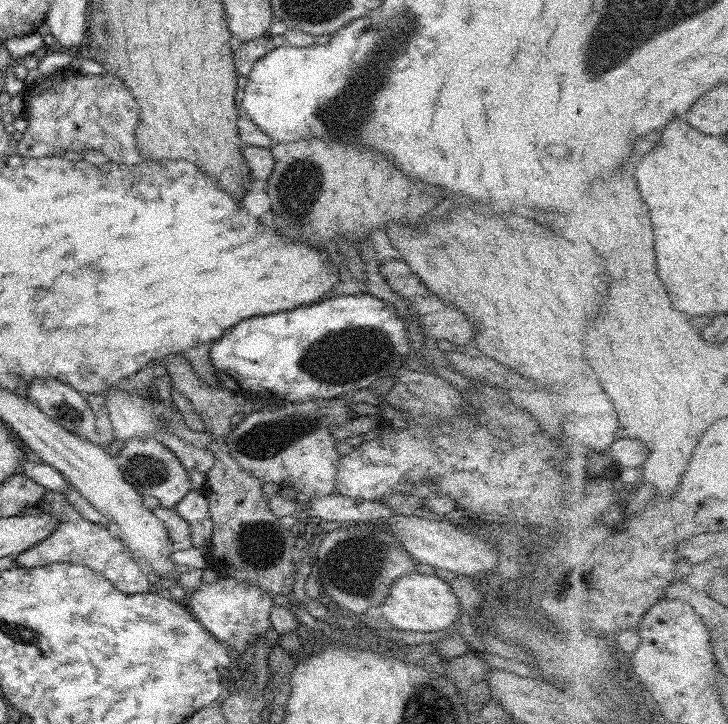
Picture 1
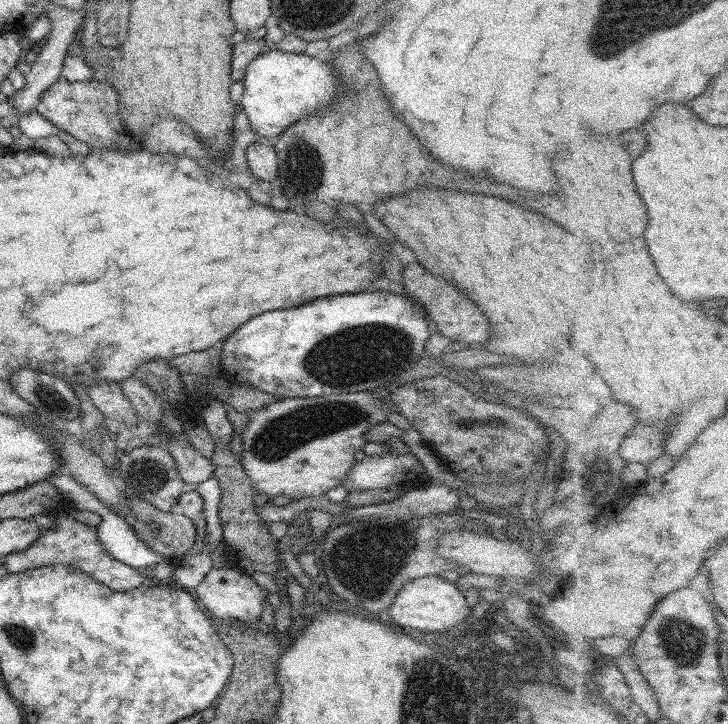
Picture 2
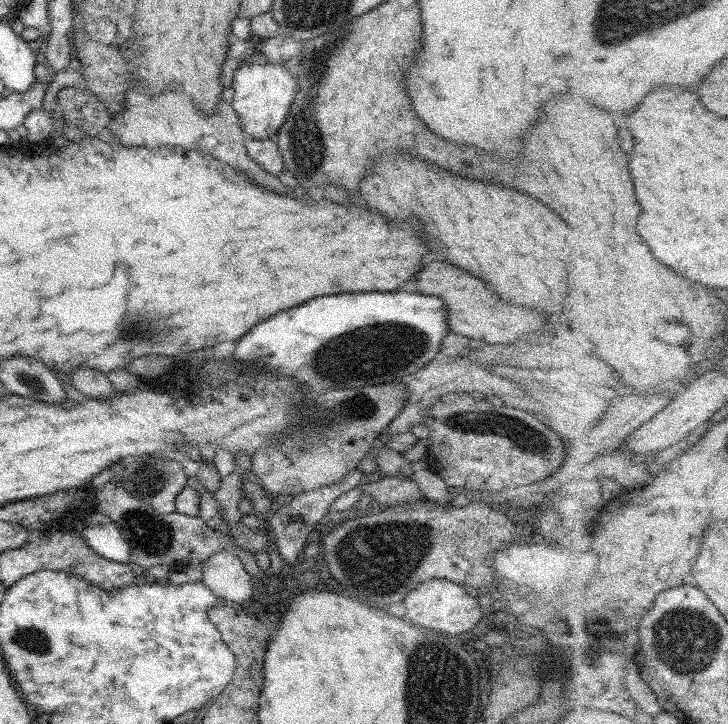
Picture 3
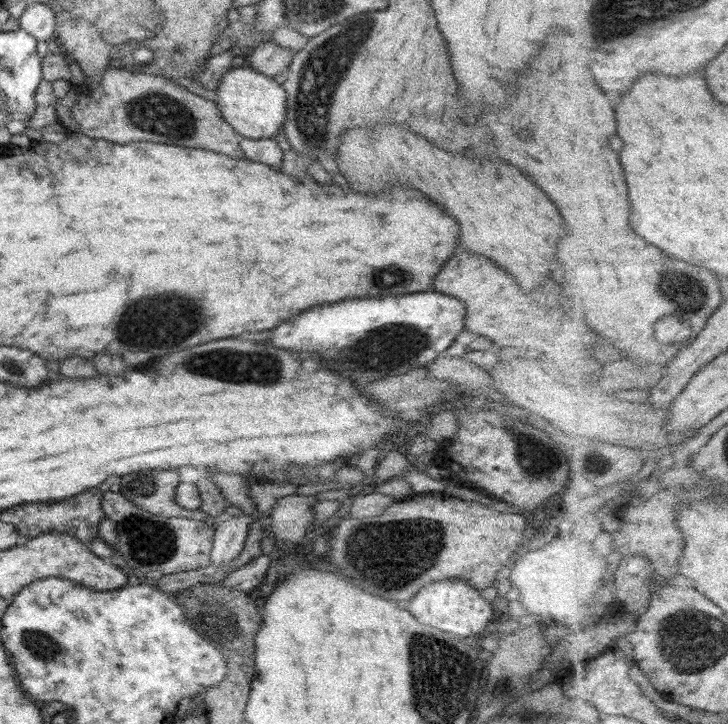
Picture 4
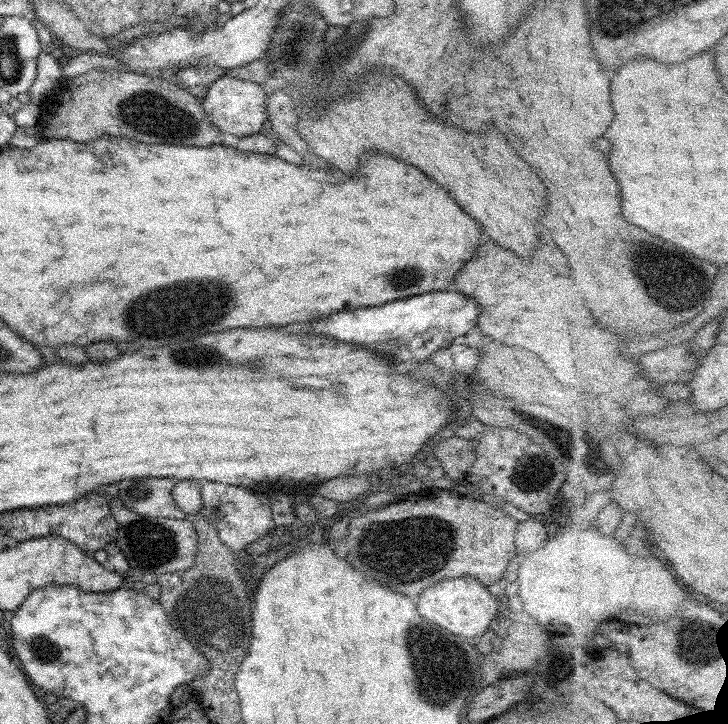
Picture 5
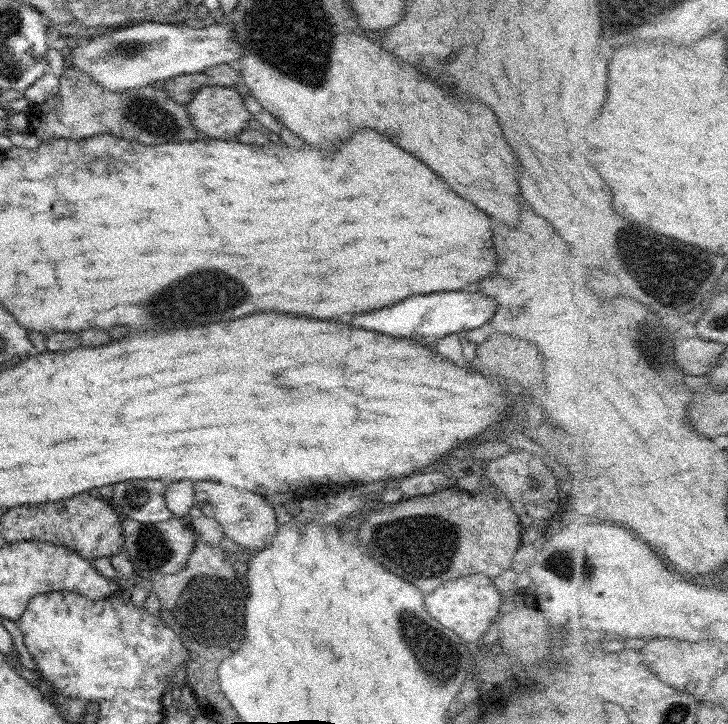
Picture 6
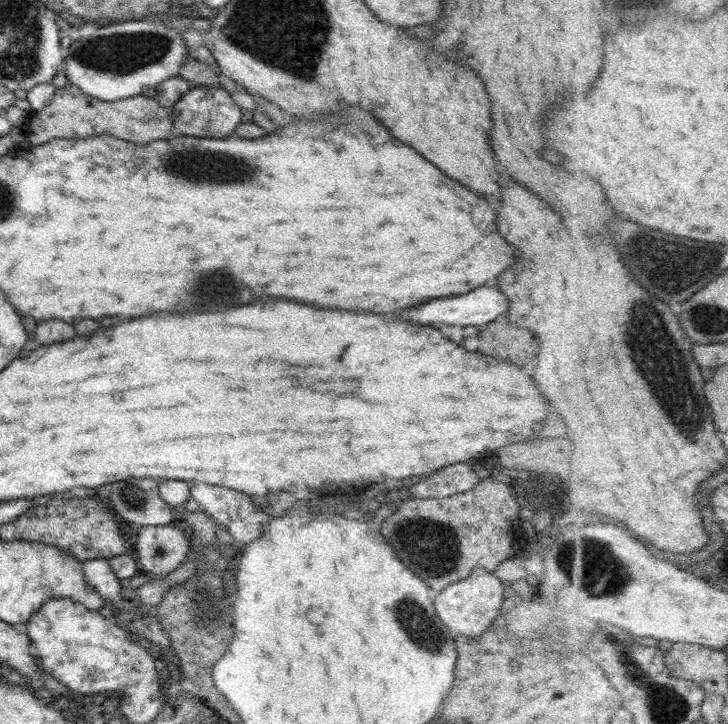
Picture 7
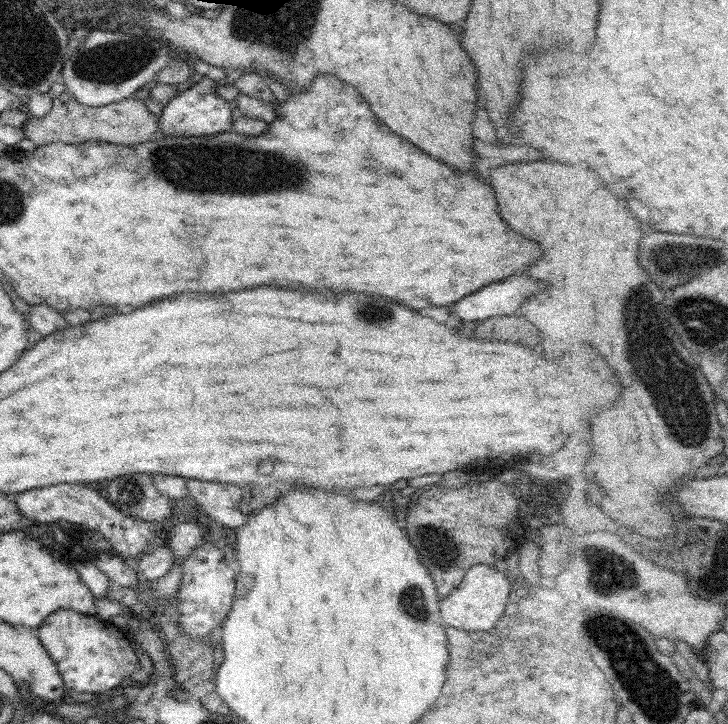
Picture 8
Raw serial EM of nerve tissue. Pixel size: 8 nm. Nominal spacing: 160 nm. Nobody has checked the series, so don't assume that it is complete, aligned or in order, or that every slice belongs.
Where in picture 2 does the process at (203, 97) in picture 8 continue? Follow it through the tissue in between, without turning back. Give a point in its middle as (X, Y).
(279, 88)

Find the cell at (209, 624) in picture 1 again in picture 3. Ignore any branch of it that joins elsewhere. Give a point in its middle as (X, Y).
(223, 576)

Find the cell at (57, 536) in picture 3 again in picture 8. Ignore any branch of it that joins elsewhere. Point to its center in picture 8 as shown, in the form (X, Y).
(20, 583)

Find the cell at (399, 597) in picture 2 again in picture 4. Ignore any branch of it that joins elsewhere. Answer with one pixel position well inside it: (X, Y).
(452, 606)

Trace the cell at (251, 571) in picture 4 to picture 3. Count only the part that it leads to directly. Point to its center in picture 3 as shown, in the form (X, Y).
(113, 667)

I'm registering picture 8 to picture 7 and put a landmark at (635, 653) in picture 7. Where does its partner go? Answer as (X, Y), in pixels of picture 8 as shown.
(635, 653)

